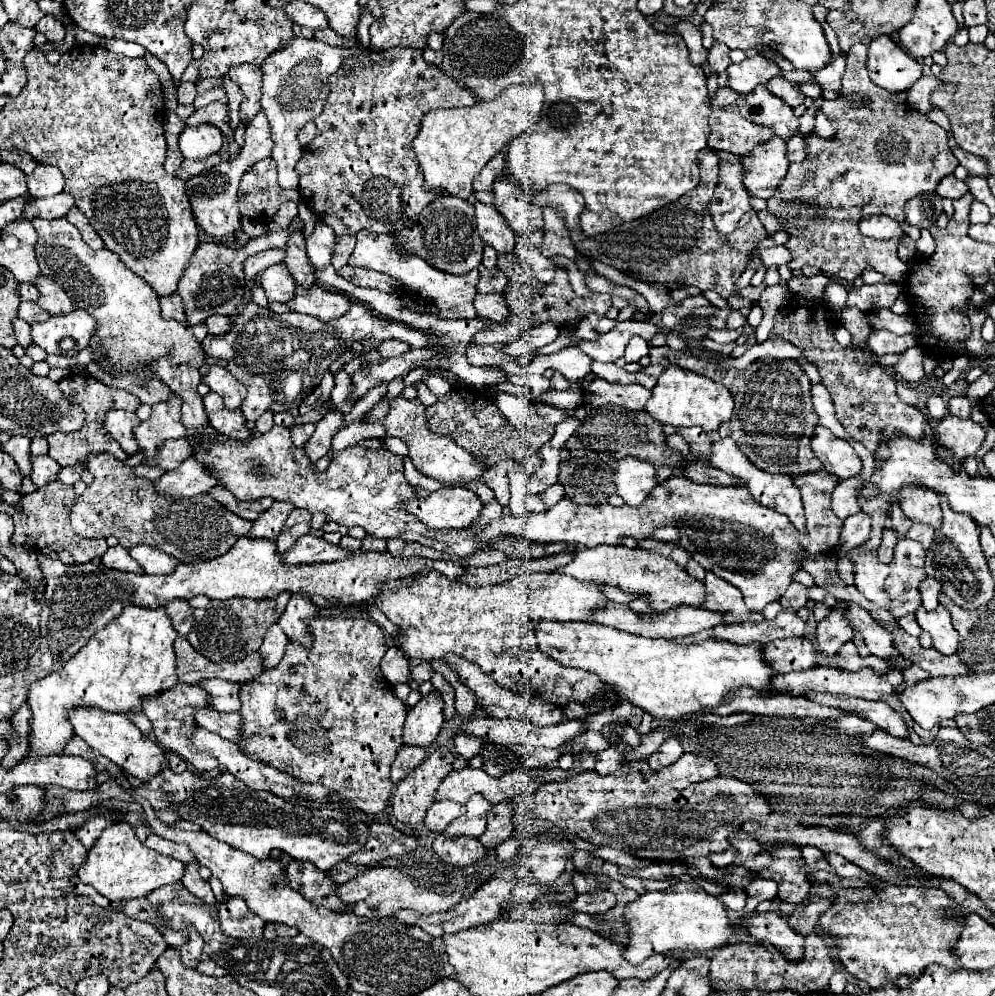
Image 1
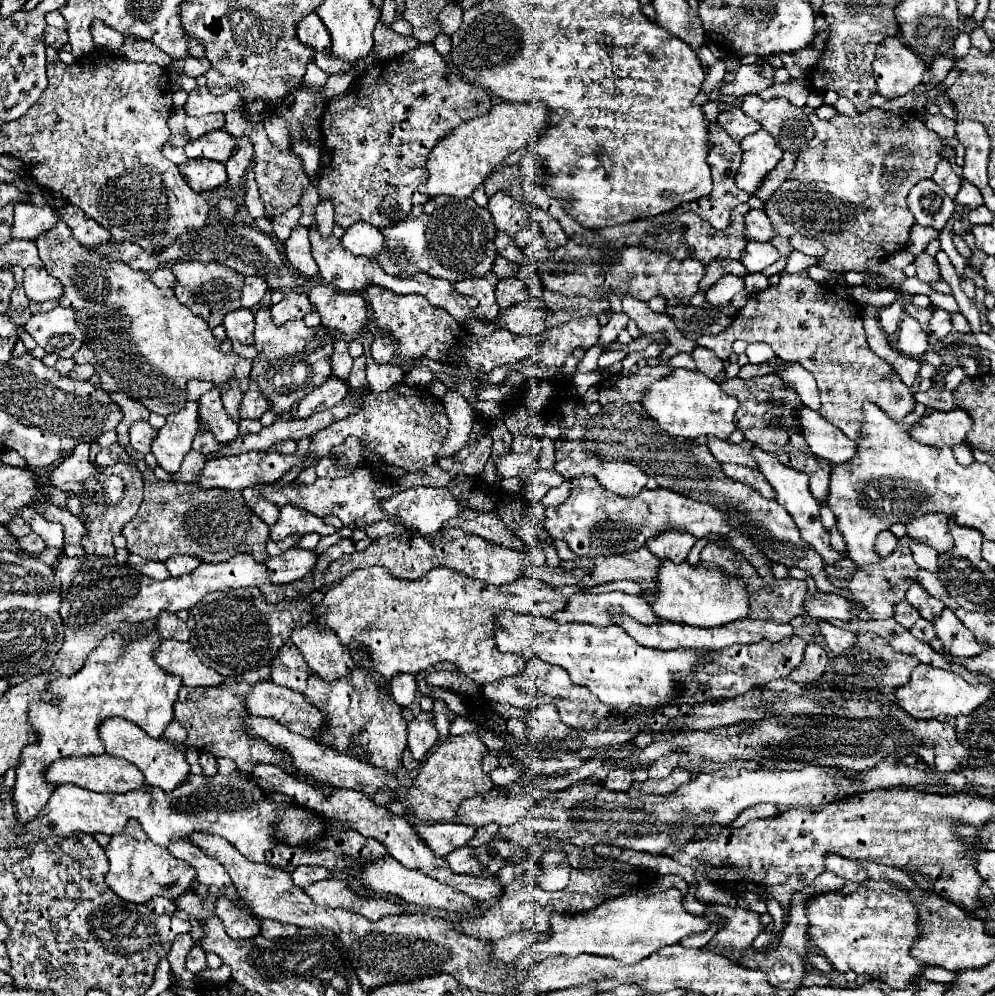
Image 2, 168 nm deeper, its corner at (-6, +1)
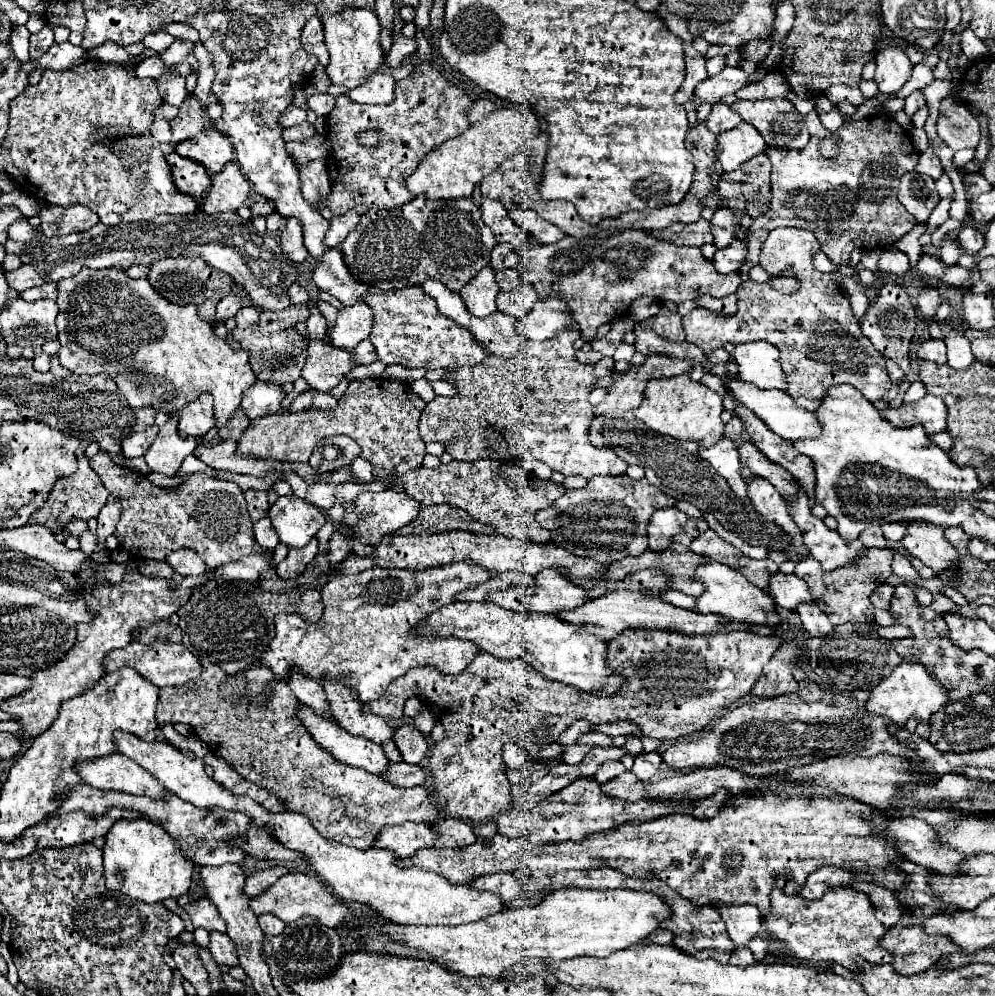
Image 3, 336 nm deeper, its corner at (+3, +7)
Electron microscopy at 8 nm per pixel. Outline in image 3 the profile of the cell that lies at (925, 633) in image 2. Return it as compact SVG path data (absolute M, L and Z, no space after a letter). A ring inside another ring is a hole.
M871 548L871 550L865 550L859 564L843 566L843 568L837 568L833 572L825 572L819 566L819 562L815 562L815 558L809 556L795 566L795 574L807 582L813 602L819 604L819 608L829 616L833 626L845 624L845 622L871 622L873 618L881 626L891 626L891 624L895 624L895 618L887 610L875 610L873 612L873 604L869 600L869 594L881 582L885 582L887 576L891 576L891 558L893 558L893 550Z

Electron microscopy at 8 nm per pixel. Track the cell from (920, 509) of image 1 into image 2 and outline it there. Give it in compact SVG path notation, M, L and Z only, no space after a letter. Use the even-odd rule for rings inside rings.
M932 512L928 516L918 516L906 524L906 532L910 538L926 542L938 554L948 552L952 548L952 536L948 518L942 512Z

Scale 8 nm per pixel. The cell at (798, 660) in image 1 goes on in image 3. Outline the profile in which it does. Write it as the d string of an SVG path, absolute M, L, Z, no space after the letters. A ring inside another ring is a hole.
M625 630L619 638L613 638L607 646L607 666L617 674L627 672L619 694L609 698L597 698L587 692L579 692L573 686L549 682L542 674L529 668L525 662L499 660L491 654L479 652L475 660L457 676L441 674L429 666L409 670L403 678L397 678L387 688L383 698L377 698L363 706L363 712L377 714L381 718L401 718L403 706L409 698L421 698L425 706L431 708L435 718L445 726L445 738L433 746L433 756L429 758L431 770L431 786L433 796L439 806L451 818L461 820L485 820L497 818L499 812L511 804L511 786L503 770L503 744L533 740L537 746L553 744L559 736L575 722L589 720L591 724L615 722L615 720L631 720L635 722L645 736L657 740L675 740L687 738L695 732L709 728L725 708L729 708L735 700L749 694L755 680L761 676L761 668L771 660L775 650L781 646L781 638L777 636L757 636L753 632L719 632L719 634L693 634L679 636L663 630Z

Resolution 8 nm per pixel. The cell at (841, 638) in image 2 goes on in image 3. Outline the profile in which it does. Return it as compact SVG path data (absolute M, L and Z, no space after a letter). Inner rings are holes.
M809 602L809 604L797 606L795 612L801 616L801 622L803 622L805 630L807 630L811 636L827 636L827 634L833 632L833 624L829 624L827 614L821 612L817 604Z

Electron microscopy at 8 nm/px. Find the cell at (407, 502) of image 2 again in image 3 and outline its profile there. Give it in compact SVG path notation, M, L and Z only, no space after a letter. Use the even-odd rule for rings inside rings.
M383 490L383 492L361 492L359 498L355 498L353 506L359 514L359 522L355 526L347 526L341 520L337 524L337 532L347 534L349 538L359 538L359 542L363 542L363 544L377 544L385 534L391 534L391 532L403 528L405 524L409 524L419 514L421 504L403 492L399 494L393 490Z

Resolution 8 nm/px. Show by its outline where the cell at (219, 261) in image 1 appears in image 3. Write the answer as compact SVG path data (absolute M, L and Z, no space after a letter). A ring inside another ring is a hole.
M163 258L159 262L153 262L149 266L147 280L163 298L175 304L195 304L199 310L199 318L205 322L213 320L215 306L231 292L233 286L233 278L229 274L207 266L207 262L203 262L201 258Z

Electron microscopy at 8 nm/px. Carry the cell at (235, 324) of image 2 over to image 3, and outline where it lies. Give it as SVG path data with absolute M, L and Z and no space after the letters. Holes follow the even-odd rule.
M241 308L235 318L237 318L237 328L259 324L259 312L255 308Z

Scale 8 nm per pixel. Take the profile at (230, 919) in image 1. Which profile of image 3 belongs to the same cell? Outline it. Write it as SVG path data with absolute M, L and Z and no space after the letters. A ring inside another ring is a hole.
M207 896L193 900L183 910L191 916L191 922L193 922L195 928L205 928L207 932L211 932L211 930L225 932L225 928L227 928L219 910L217 910L217 906Z

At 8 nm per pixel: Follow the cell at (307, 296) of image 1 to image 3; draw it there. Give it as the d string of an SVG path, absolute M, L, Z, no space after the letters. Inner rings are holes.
M357 302L355 306L343 306L337 316L337 324L331 332L331 344L343 350L355 350L355 346L369 338L373 312L367 304Z

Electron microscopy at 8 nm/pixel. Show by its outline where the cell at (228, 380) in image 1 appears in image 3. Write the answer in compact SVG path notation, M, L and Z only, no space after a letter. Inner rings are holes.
M255 382L245 394L243 394L243 402L241 408L245 410L245 414L255 420L255 418L263 418L267 414L277 414L283 412L281 402L285 398L285 390L281 386L275 384L265 384L265 382Z

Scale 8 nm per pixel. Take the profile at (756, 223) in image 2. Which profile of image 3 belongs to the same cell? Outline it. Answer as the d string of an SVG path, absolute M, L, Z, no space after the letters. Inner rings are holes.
M719 208L709 222L711 222L713 238L715 238L715 240L713 240L713 246L715 246L715 248L725 248L725 246L733 240L733 236L735 236L733 210Z

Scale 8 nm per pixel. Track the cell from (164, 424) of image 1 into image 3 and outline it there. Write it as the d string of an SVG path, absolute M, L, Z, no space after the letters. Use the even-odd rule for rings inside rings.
M171 416L167 424L159 430L153 446L145 454L145 462L151 472L165 476L175 476L183 460L193 454L197 438L181 438L177 432L177 416Z

